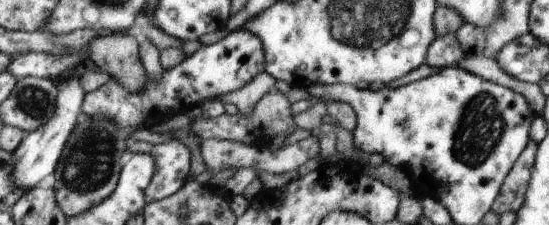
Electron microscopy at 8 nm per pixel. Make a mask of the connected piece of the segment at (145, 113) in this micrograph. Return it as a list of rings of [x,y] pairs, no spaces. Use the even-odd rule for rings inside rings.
[[[244,27],[241,30],[228,32],[220,41],[216,41],[213,45],[206,45],[201,47],[191,55],[170,70],[164,70],[158,79],[146,77],[143,88],[137,92],[136,90],[129,91],[127,88],[119,85],[115,80],[109,80],[103,85],[100,85],[92,92],[86,92],[83,95],[82,114],[92,116],[99,114],[107,116],[111,123],[114,123],[120,130],[138,130],[145,128],[152,129],[155,124],[160,123],[163,119],[170,119],[179,114],[186,114],[198,102],[203,100],[210,100],[236,89],[241,89],[246,86],[252,78],[263,71],[263,45],[258,36],[253,35]]]

